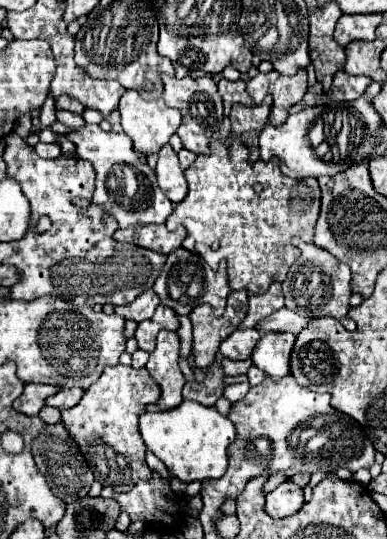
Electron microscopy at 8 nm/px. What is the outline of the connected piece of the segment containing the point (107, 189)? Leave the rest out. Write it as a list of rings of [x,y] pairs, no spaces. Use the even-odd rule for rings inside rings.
[[[85,125],[81,131],[71,133],[69,139],[75,143],[77,157],[89,161],[97,171],[97,187],[93,193],[93,203],[105,207],[105,211],[117,219],[121,229],[131,227],[131,225],[151,225],[151,223],[165,223],[167,221],[167,217],[173,211],[173,203],[159,189],[157,179],[155,179],[155,171],[147,165],[145,155],[141,155],[133,149],[133,143],[125,135],[121,125],[113,125],[111,131],[103,131],[99,125]],[[125,165],[135,171],[135,177],[139,183],[139,189],[135,191],[133,197],[129,197],[123,187],[123,177],[125,177],[123,167]]]

